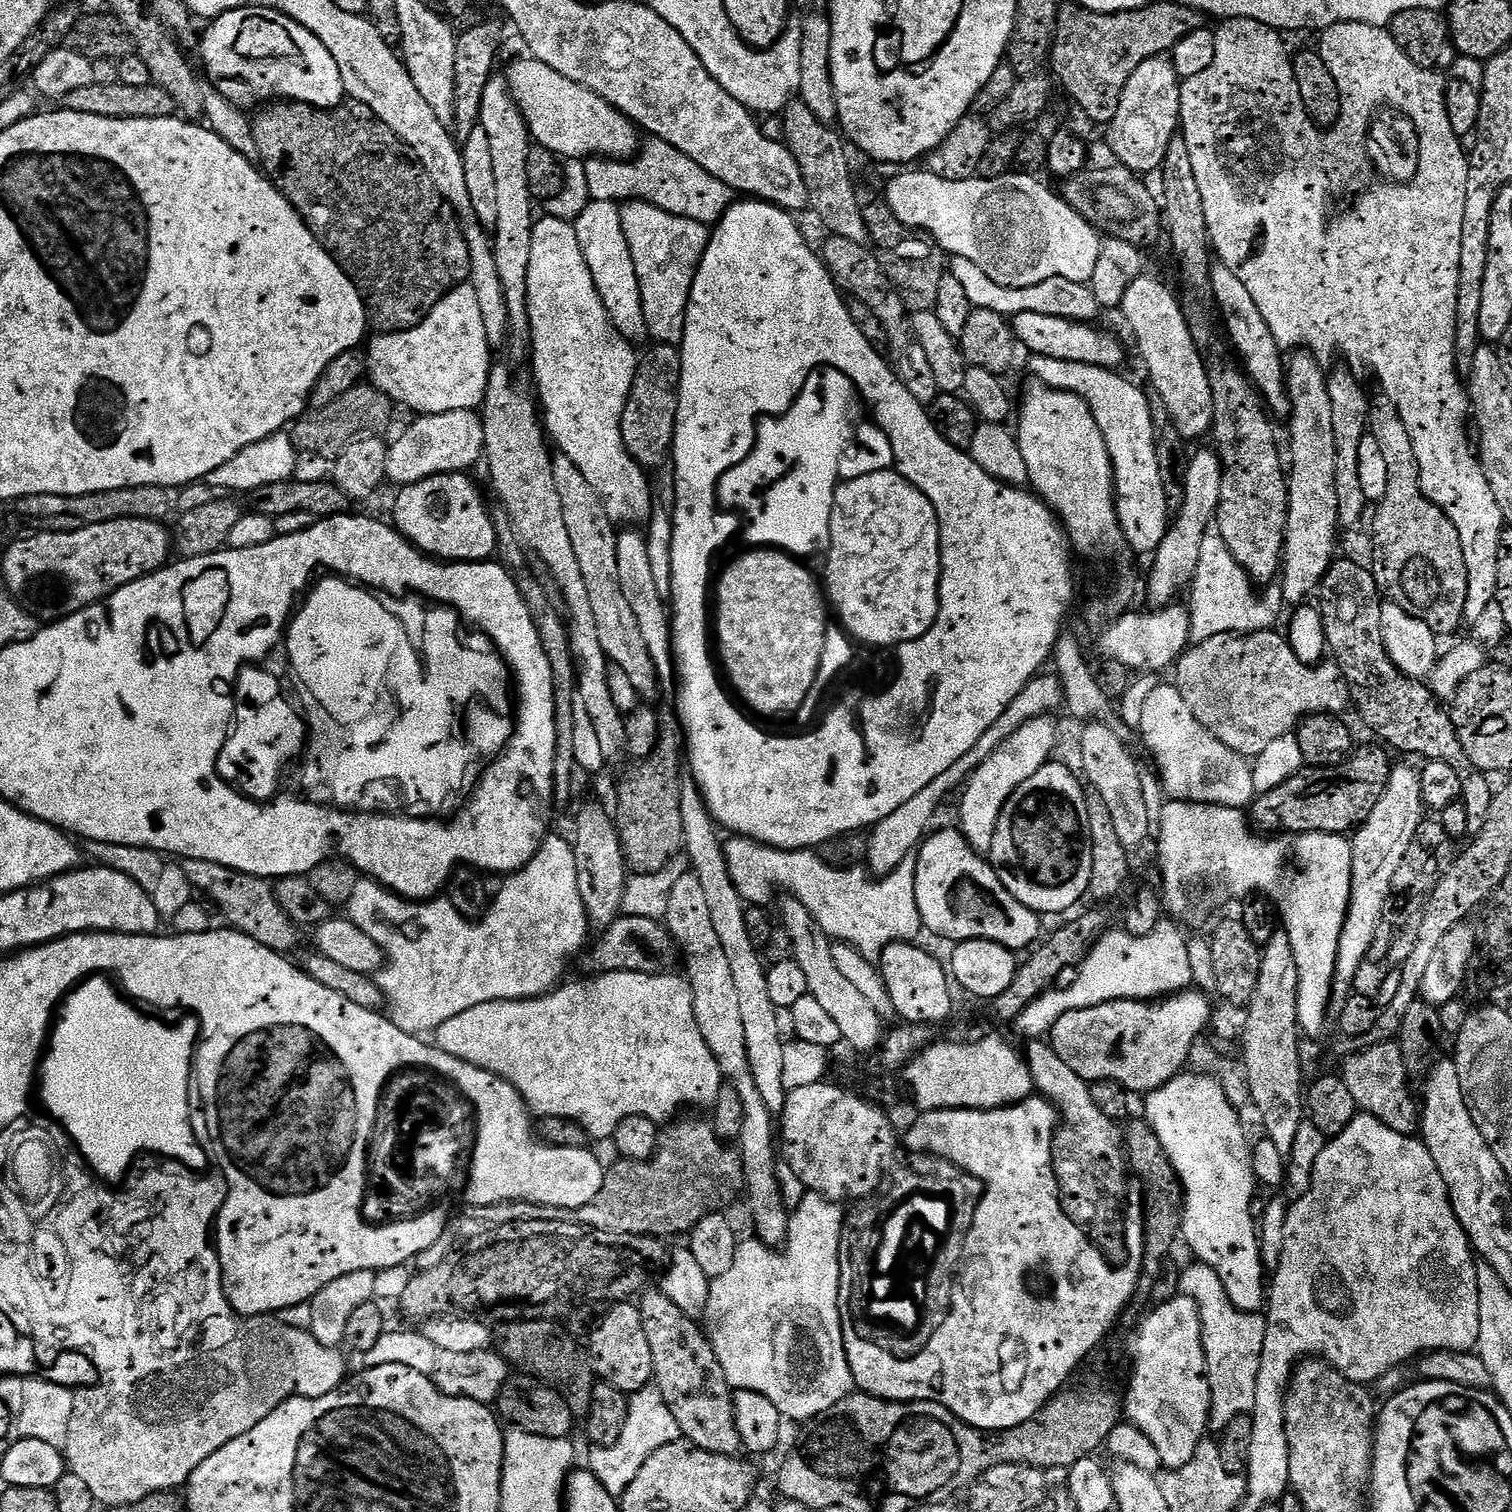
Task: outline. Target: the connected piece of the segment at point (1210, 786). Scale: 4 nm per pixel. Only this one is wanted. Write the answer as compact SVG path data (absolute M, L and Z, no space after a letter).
M1161 683L1150 692L1150 695L1148 695L1148 698L1146 698L1146 702L1143 703L1142 718L1140 719L1138 734L1141 734L1145 746L1156 758L1157 764L1164 768L1164 792L1166 794L1165 797L1168 800L1190 801L1195 804L1222 805L1226 806L1227 808L1238 808L1241 810L1247 809L1251 805L1252 801L1255 800L1256 793L1253 790L1253 774L1251 763L1245 757L1238 755L1236 751L1230 750L1230 748L1225 746L1224 743L1218 742L1218 740L1214 738L1214 736L1210 734L1200 722L1198 722L1194 714L1190 713L1190 708L1187 706L1186 702L1183 701L1182 696L1178 694L1178 690L1174 684L1168 683L1168 685L1166 685Z

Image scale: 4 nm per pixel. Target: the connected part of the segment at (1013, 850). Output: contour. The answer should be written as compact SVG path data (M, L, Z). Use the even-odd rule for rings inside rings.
M1049 762L1034 774L1034 778L1026 778L1014 794L1006 802L1002 814L998 818L998 826L994 830L994 846L990 853L990 863L998 874L1002 886L1022 906L1031 912L1068 912L1083 896L1089 895L1090 870L1094 866L1092 843L1088 829L1086 814L1086 788L1076 781L1076 776L1064 764Z

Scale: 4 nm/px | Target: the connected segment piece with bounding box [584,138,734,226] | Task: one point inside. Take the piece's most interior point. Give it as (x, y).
(660, 174)

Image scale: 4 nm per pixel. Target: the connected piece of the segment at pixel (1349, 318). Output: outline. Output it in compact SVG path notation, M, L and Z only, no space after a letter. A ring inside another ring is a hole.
M1234 18L1233 20L1223 21L1215 29L1216 41L1214 42L1214 62L1207 70L1202 70L1202 74L1197 74L1195 78L1183 81L1180 86L1180 128L1182 129L1182 135L1186 142L1186 150L1190 150L1190 163L1194 166L1194 178L1198 181L1198 191L1202 193L1202 206L1206 210L1206 226L1208 227L1208 239L1210 241L1210 247L1214 253L1215 259L1219 263L1230 266L1230 270L1234 270L1234 274L1238 274L1238 278L1242 278L1242 286L1246 286L1246 290L1250 290L1250 298L1254 298L1255 305L1258 306L1259 313L1262 314L1262 318L1266 320L1266 326L1270 328L1270 334L1274 334L1274 342L1278 342L1278 346L1282 350L1307 350L1309 353L1315 354L1321 361L1328 360L1336 351L1340 351L1350 363L1351 367L1356 368L1369 368L1370 371L1376 375L1376 380L1380 383L1379 391L1383 395L1388 397L1390 402L1394 402L1394 406L1398 410L1398 414L1402 418L1402 422L1406 426L1406 434L1410 434L1410 438L1414 442L1414 458L1418 461L1419 468L1419 484L1422 486L1423 496L1428 501L1434 502L1447 517L1454 522L1455 529L1458 530L1459 544L1462 546L1462 552L1464 552L1464 560L1467 568L1467 596L1464 608L1464 620L1467 623L1472 624L1483 613L1486 605L1490 604L1496 598L1497 594L1497 578L1498 578L1498 558L1500 557L1500 540L1501 534L1505 528L1504 515L1498 507L1498 502L1495 501L1494 490L1490 487L1490 482L1486 479L1486 474L1481 468L1480 459L1476 455L1474 444L1468 441L1468 428L1470 432L1470 401L1468 399L1468 389L1462 383L1461 373L1456 371L1456 347L1454 346L1454 326L1456 325L1456 319L1458 318L1458 261L1460 251L1462 250L1462 218L1466 218L1466 178L1468 177L1468 157L1469 153L1464 152L1461 137L1454 134L1454 129L1450 127L1450 114L1446 114L1446 80L1441 73L1431 72L1425 68L1420 68L1414 62L1410 62L1410 58L1406 58L1406 54L1402 54L1402 50L1398 46L1398 42L1394 42L1391 31L1387 27L1379 28L1378 26L1370 26L1369 24L1363 24L1362 22L1346 22L1345 24L1335 24L1329 28L1323 29L1319 33L1320 45L1318 45L1318 51L1322 62L1326 62L1326 67L1330 69L1330 74L1334 74L1334 82L1338 82L1338 90L1342 94L1342 110L1340 116L1337 118L1336 123L1332 125L1330 129L1330 135L1332 140L1324 140L1325 133L1322 131L1319 124L1316 124L1310 118L1310 114L1306 114L1306 106L1302 106L1302 98L1298 94L1298 82L1294 82L1294 74L1292 73L1292 62L1290 59L1290 51L1284 45L1285 37L1281 35L1279 31L1270 26L1266 26L1262 22L1254 22L1250 18ZM1379 104L1386 104L1389 109L1395 110L1397 113L1405 116L1413 123L1413 126L1417 128L1418 138L1420 139L1421 148L1421 160L1422 166L1418 166L1416 175L1409 180L1410 187L1408 188L1376 188L1371 192L1371 195L1364 196L1364 199L1354 204L1352 208L1353 212L1348 212L1345 216L1340 216L1332 225L1328 228L1328 212L1324 207L1328 204L1328 183L1332 180L1332 164L1336 164L1340 160L1340 155L1345 155L1346 150L1351 153L1356 148L1361 148L1363 145L1369 143L1369 120L1374 113L1381 106Z

